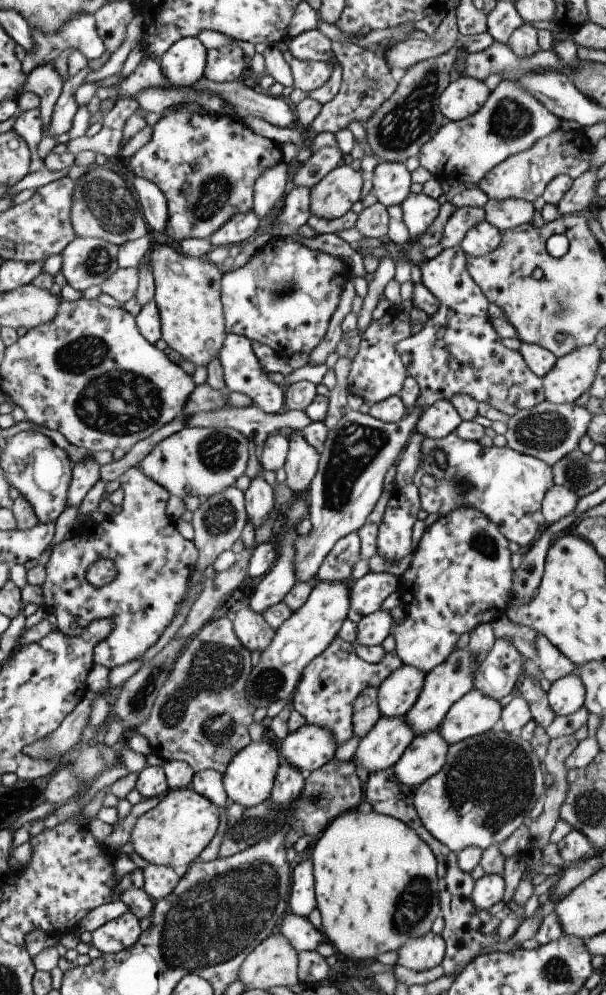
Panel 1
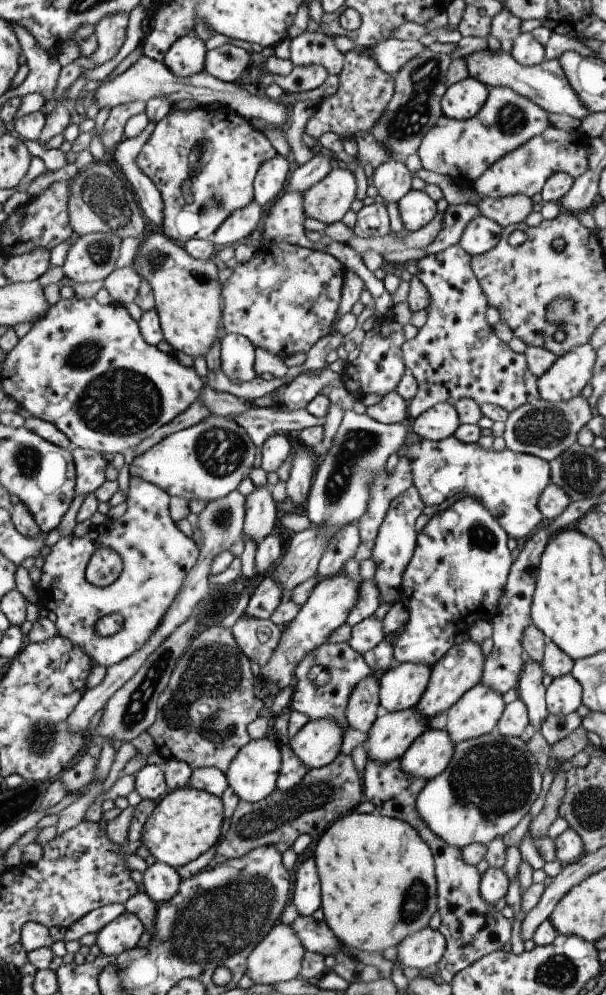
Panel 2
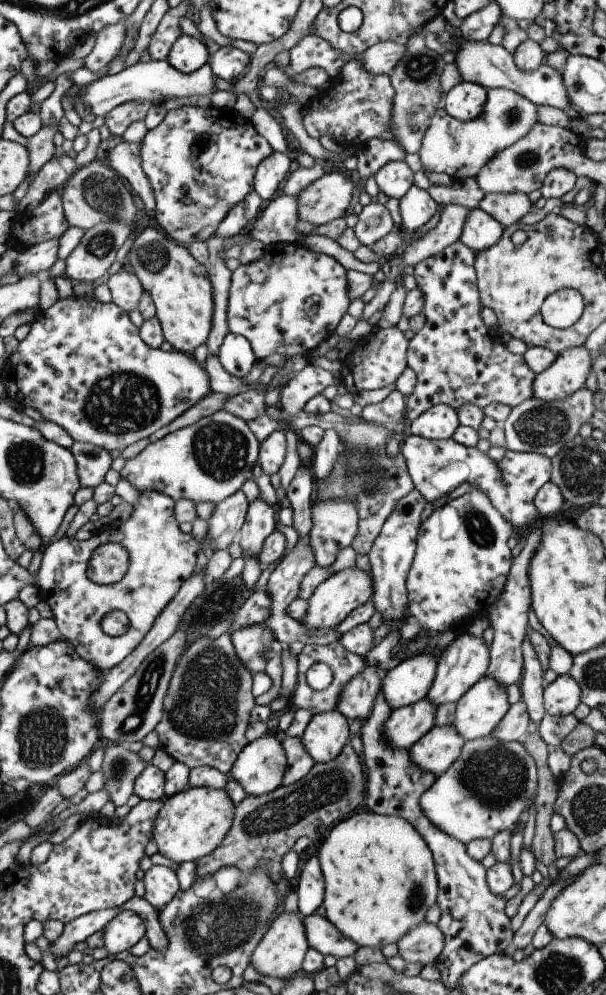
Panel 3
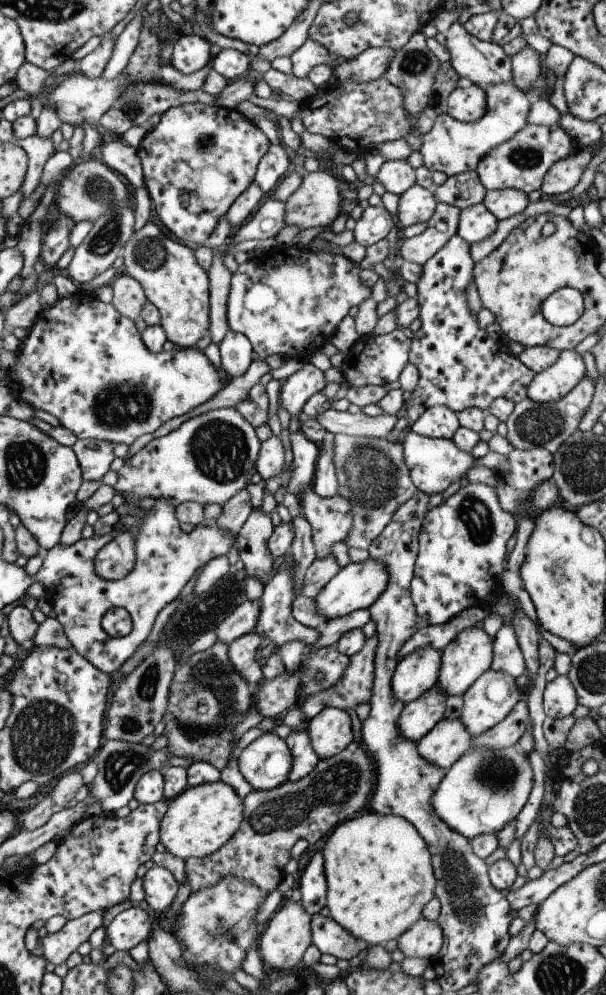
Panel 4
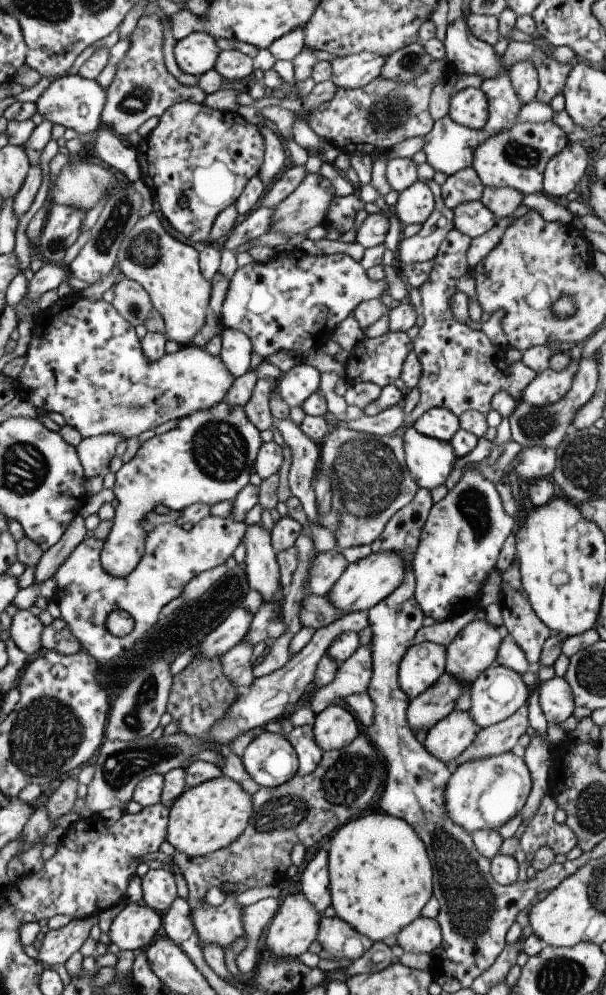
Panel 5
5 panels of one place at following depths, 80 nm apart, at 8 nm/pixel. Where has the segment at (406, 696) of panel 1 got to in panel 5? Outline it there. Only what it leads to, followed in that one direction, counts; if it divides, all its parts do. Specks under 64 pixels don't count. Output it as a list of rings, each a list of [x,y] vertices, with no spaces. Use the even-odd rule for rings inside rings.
[[[429,641],[411,645],[403,653],[397,680],[409,700],[419,696],[445,672],[445,653],[443,645]]]

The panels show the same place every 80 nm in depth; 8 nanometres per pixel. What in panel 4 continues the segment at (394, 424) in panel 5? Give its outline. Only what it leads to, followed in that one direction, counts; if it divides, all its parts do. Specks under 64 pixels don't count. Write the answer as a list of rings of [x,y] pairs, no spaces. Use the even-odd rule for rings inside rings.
[[[327,409],[323,414],[313,417],[317,419],[327,433],[341,433],[349,436],[379,437],[385,436],[393,430],[393,425],[397,422],[395,415],[379,415],[368,417],[362,412],[354,415],[347,411],[335,411]]]

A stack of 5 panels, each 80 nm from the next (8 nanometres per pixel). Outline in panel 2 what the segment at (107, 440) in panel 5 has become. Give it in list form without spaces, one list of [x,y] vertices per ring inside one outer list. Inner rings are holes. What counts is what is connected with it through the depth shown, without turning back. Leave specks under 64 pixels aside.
[[[76,447],[71,453],[74,462],[74,494],[87,494],[106,480],[104,470],[109,464],[100,452]]]

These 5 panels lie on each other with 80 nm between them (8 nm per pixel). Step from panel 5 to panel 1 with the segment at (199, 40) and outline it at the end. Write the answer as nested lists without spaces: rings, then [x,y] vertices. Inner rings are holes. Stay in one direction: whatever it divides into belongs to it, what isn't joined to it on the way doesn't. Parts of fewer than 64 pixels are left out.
[[[195,36],[176,40],[157,61],[171,85],[185,87],[201,78],[205,59],[206,49]]]

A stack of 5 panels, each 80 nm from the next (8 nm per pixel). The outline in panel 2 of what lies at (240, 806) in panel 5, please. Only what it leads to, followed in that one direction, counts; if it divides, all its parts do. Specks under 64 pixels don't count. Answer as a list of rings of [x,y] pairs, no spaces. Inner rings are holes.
[[[189,784],[166,793],[157,800],[156,807],[143,825],[142,845],[160,863],[173,868],[187,864],[216,844],[223,822],[222,810],[218,796],[194,789]]]

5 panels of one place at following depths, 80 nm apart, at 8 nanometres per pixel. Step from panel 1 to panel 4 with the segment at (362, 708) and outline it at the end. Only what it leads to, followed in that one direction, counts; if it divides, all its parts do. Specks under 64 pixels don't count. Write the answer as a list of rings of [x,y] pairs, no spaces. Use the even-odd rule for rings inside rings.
[[[376,635],[368,638],[361,650],[352,654],[348,659],[349,662],[345,667],[345,670],[341,673],[339,680],[334,682],[329,688],[325,690],[320,690],[319,692],[310,694],[306,696],[306,699],[299,705],[304,718],[302,719],[302,724],[295,729],[305,730],[307,722],[310,718],[313,718],[323,707],[335,707],[338,709],[352,708],[354,709],[355,704],[359,702],[368,702],[371,696],[371,689],[373,684],[373,659],[375,656],[374,650],[377,644]]]

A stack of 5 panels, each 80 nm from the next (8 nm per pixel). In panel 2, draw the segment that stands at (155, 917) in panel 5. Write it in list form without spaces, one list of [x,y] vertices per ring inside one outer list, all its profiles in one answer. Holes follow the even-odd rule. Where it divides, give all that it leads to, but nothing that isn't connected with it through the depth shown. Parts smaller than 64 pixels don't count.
[[[124,910],[117,918],[99,929],[95,944],[101,954],[116,957],[120,952],[135,948],[143,929],[139,919]]]

